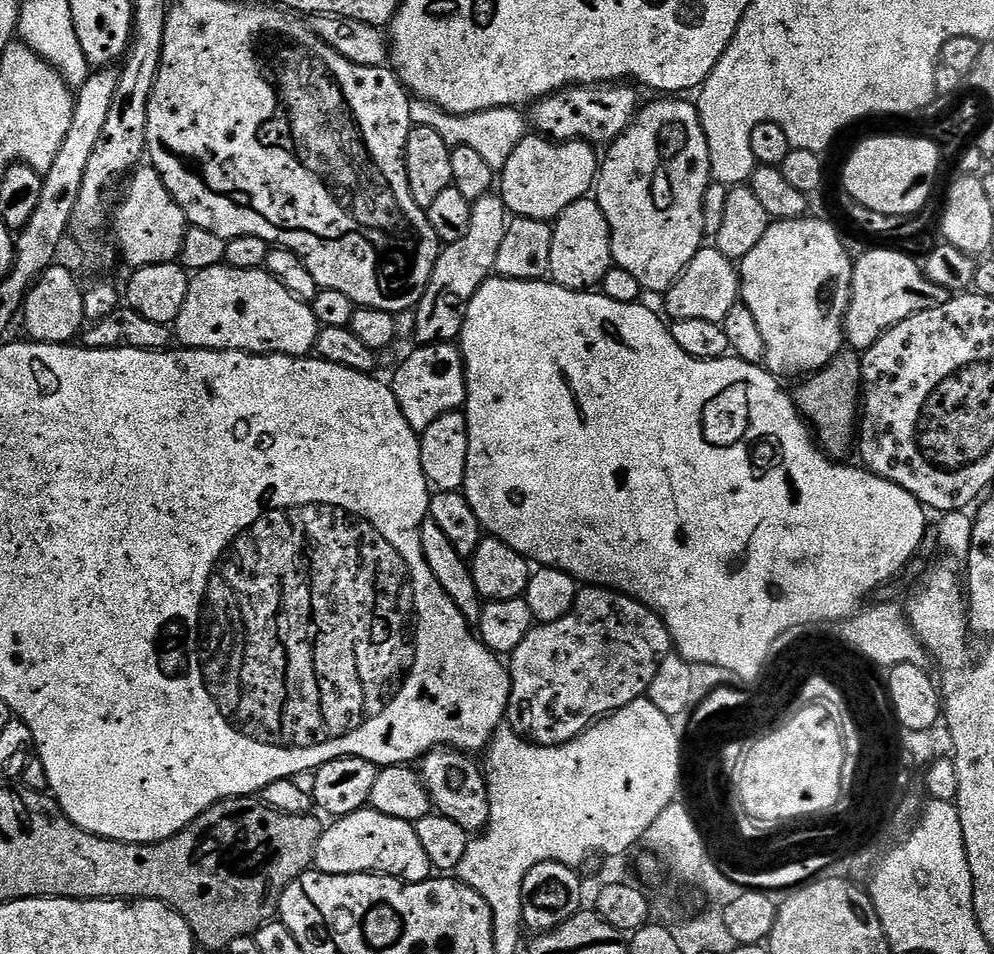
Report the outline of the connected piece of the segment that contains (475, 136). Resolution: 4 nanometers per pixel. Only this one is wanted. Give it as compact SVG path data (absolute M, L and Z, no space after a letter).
M413 99L410 106L410 118L419 127L437 132L442 137L442 142L446 142L451 149L470 146L470 150L477 151L494 170L502 170L506 162L510 162L518 142L522 142L525 136L529 135L530 124L525 113L524 116L522 113L520 108L495 108L478 114L459 116L417 99Z

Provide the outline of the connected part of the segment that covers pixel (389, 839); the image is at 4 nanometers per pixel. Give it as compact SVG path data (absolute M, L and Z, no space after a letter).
M371 806L333 819L331 823L325 827L322 838L318 838L315 871L339 876L370 872L405 880L408 884L417 884L433 875L430 858L426 858L426 850L422 850L422 842L418 842L415 823L390 818L390 814L382 814Z

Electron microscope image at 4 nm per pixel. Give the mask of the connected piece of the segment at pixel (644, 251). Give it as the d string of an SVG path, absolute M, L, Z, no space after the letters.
M656 98L653 104L639 109L636 119L618 139L607 145L598 179L594 185L594 199L612 231L612 258L615 267L630 270L638 278L645 293L667 293L676 279L688 268L694 254L705 243L704 195L712 180L710 150L702 130L700 113L688 98Z

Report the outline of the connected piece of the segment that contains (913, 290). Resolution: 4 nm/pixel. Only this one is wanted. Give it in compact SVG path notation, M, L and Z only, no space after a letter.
M872 248L855 257L852 266L852 297L848 314L844 317L846 344L852 350L867 350L878 338L898 322L918 314L922 310L934 310L950 299L950 293L942 286L934 286L924 272L921 261L895 252L892 248Z

